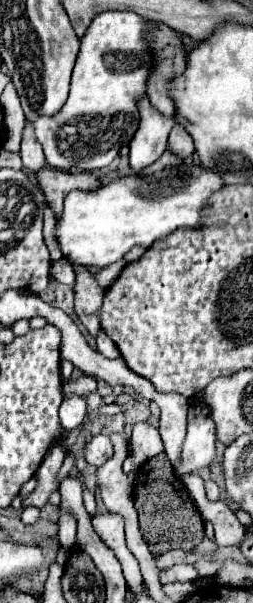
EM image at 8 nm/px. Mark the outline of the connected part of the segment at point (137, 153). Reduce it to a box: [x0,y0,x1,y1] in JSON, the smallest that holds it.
[129,99,173,173]

